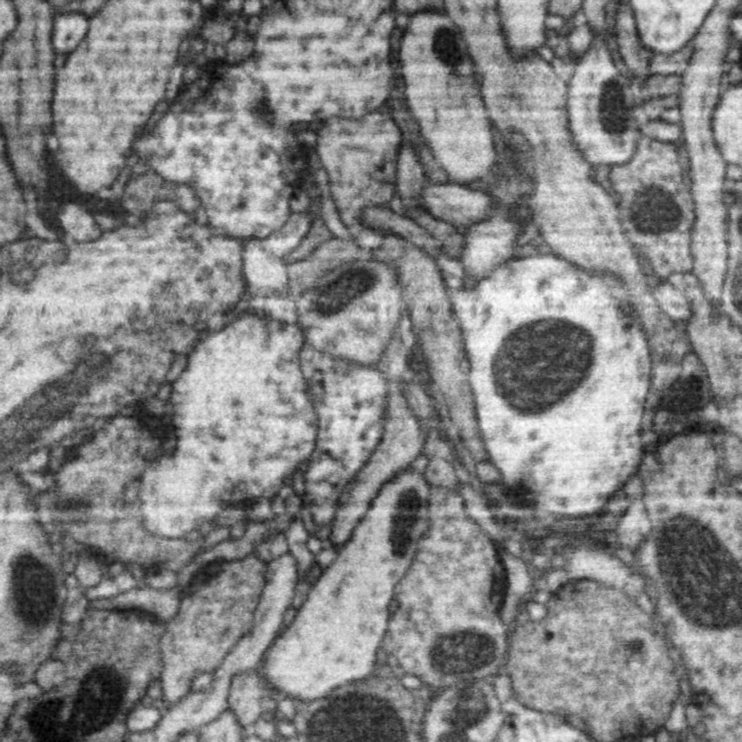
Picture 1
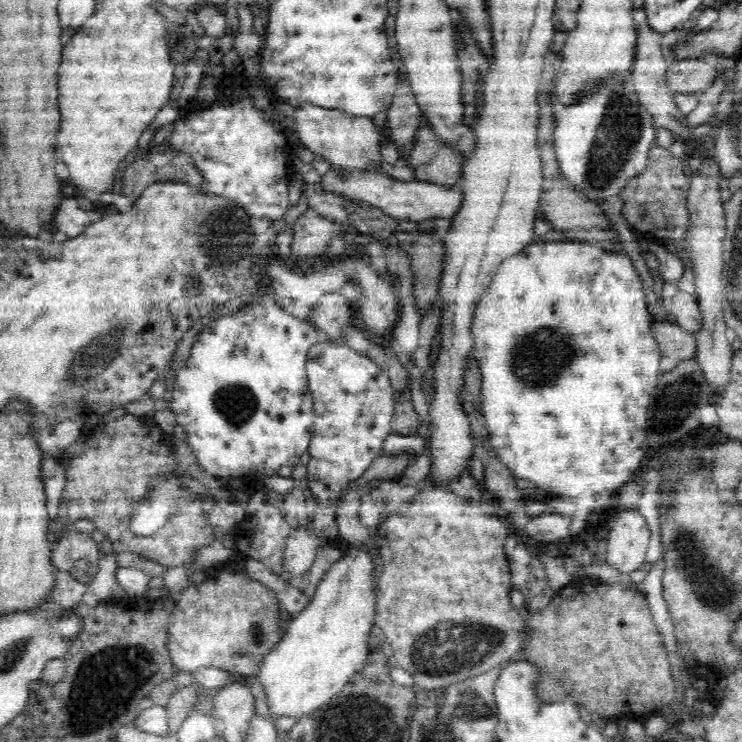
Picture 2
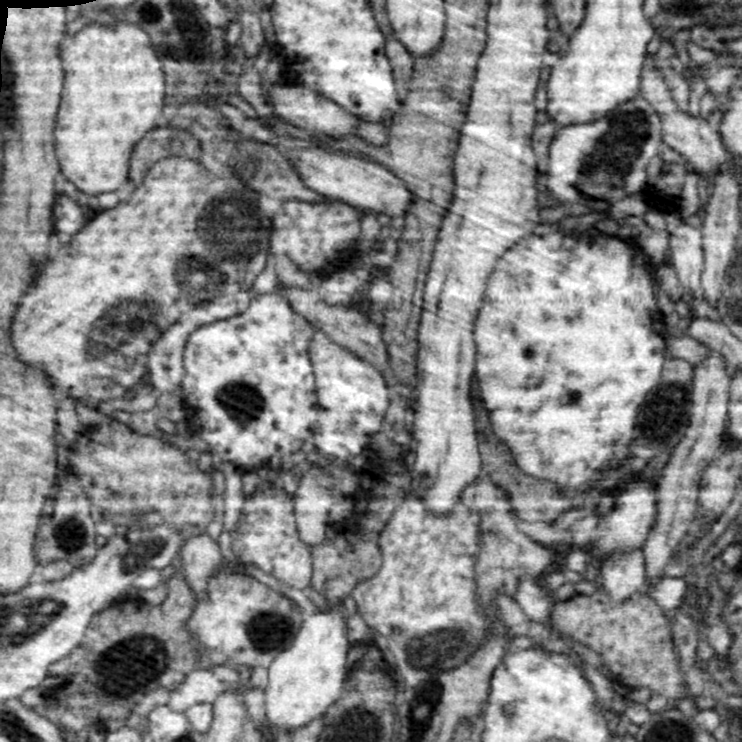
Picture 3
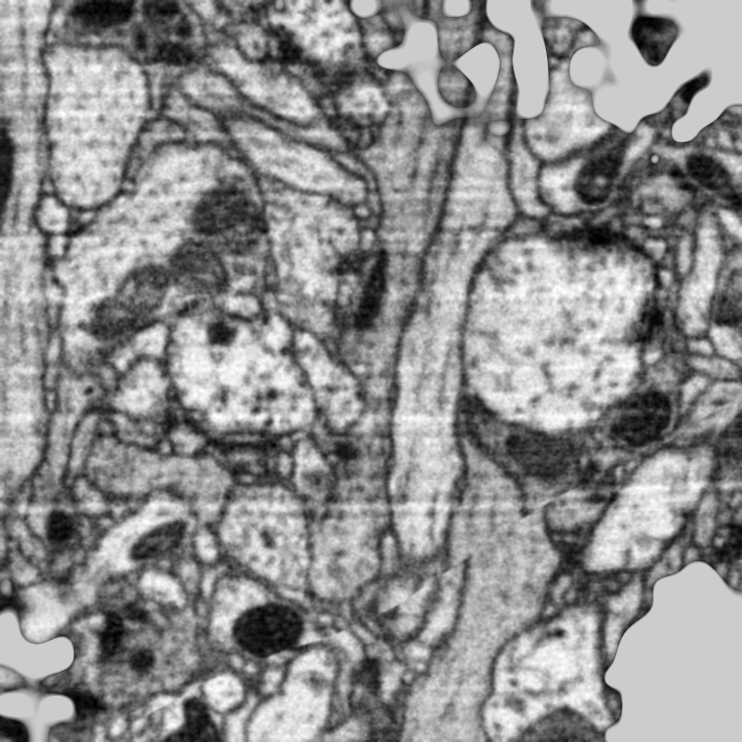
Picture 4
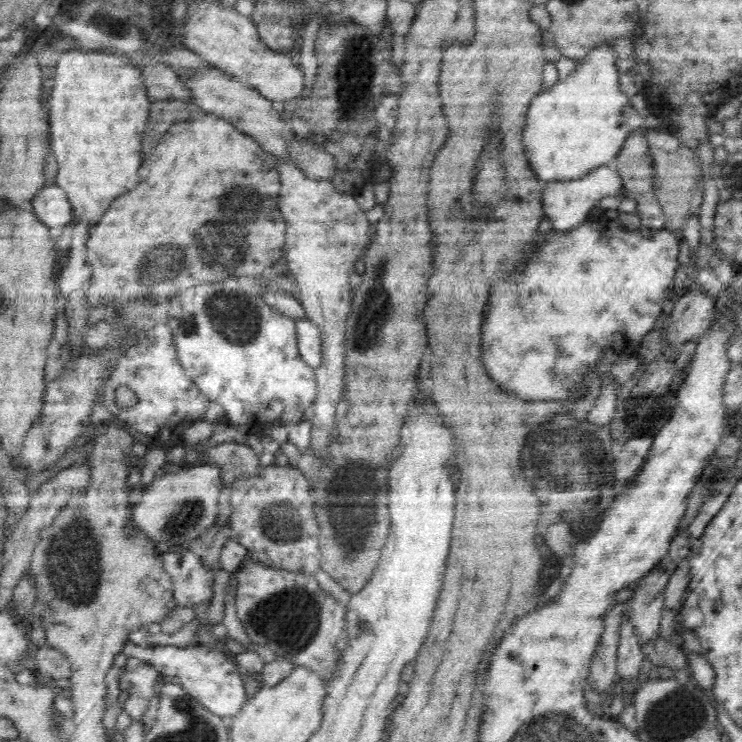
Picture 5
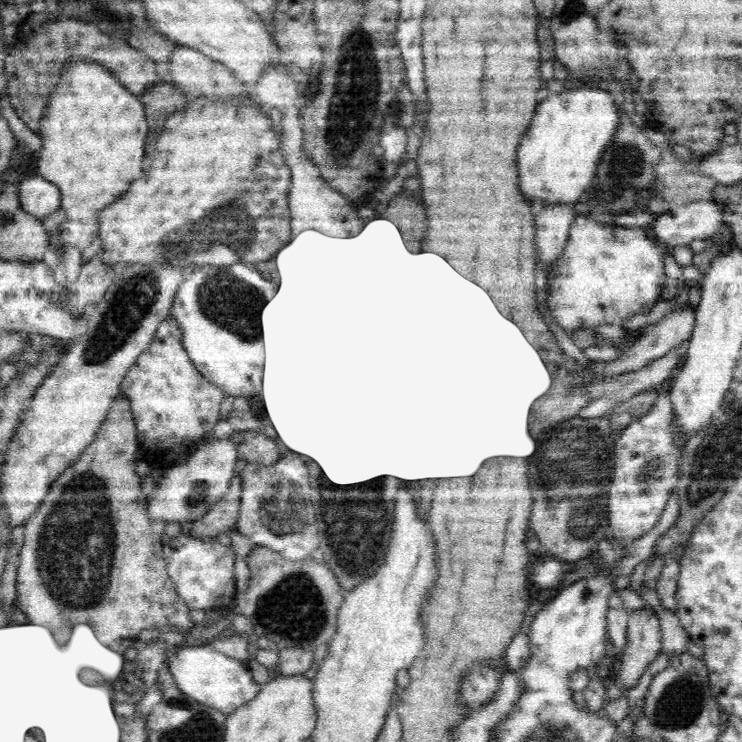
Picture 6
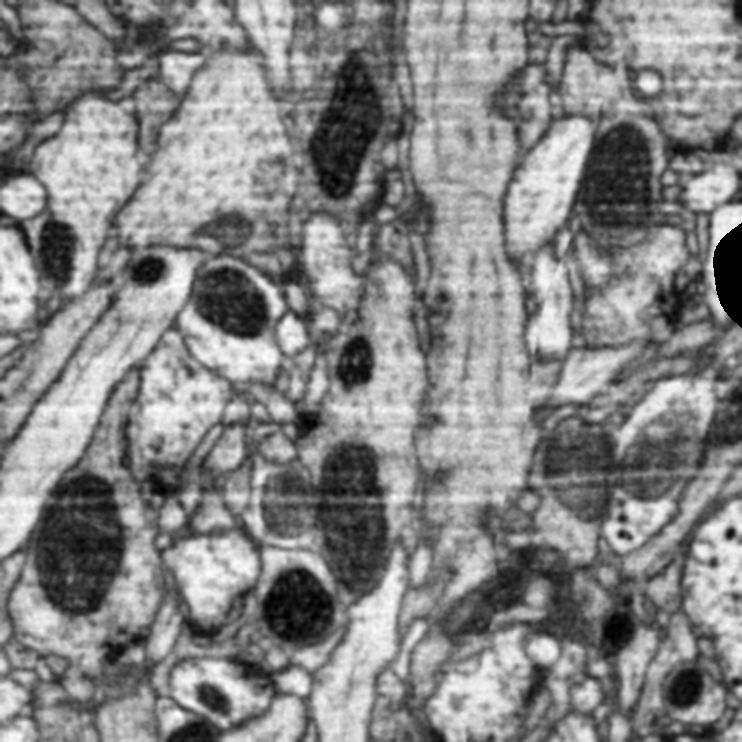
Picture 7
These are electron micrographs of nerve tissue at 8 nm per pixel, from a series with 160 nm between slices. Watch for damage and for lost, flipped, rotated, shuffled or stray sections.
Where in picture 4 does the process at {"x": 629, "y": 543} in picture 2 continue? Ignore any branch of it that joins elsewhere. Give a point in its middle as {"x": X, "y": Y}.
{"x": 624, "y": 606}

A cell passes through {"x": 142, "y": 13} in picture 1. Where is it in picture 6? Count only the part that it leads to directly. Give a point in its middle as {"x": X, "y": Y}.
{"x": 94, "y": 135}

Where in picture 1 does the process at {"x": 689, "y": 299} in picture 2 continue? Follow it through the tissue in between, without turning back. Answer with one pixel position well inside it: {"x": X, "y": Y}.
{"x": 673, "y": 304}

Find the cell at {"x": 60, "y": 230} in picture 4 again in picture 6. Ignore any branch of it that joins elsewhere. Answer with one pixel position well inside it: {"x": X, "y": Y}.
{"x": 37, "y": 196}

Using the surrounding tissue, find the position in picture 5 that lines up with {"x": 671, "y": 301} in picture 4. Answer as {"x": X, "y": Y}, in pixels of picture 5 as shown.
{"x": 681, "y": 296}

